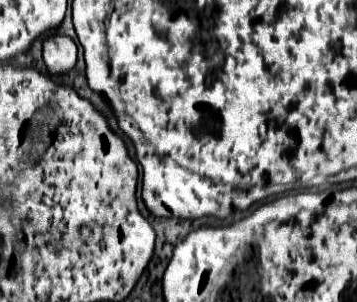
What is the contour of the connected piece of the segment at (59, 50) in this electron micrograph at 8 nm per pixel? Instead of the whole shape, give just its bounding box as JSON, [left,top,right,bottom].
[43,35,77,75]

